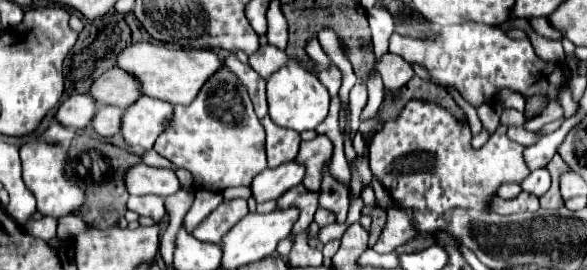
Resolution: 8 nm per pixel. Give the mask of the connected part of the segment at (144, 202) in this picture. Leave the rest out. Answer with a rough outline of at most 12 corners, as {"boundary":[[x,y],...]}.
{"boundary":[[157,195],[131,197],[129,211],[159,221],[165,217],[163,199]]}

